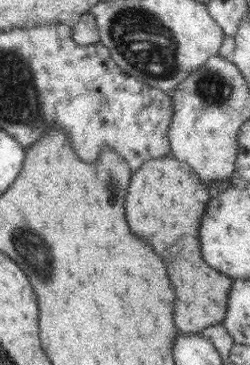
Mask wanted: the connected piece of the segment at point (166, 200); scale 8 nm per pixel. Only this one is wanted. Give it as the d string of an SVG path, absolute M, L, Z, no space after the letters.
M167 155L144 161L129 180L126 220L136 236L148 240L164 260L176 292L174 322L180 333L198 333L223 321L232 278L210 268L200 256L198 226L211 196L192 167Z

